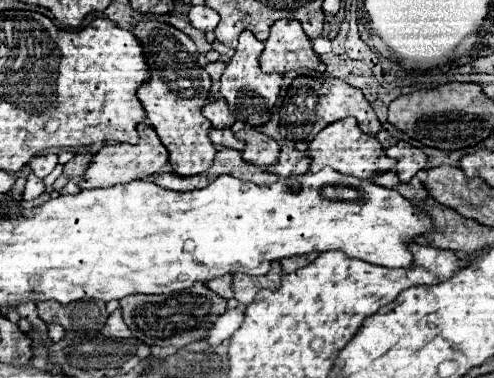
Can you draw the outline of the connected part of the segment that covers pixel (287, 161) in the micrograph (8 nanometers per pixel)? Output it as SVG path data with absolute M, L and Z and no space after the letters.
M285 142L281 146L281 154L277 164L265 168L267 172L275 172L281 178L289 178L289 176L297 176L297 174L305 174L309 170L309 156L301 150L295 148L295 142Z

